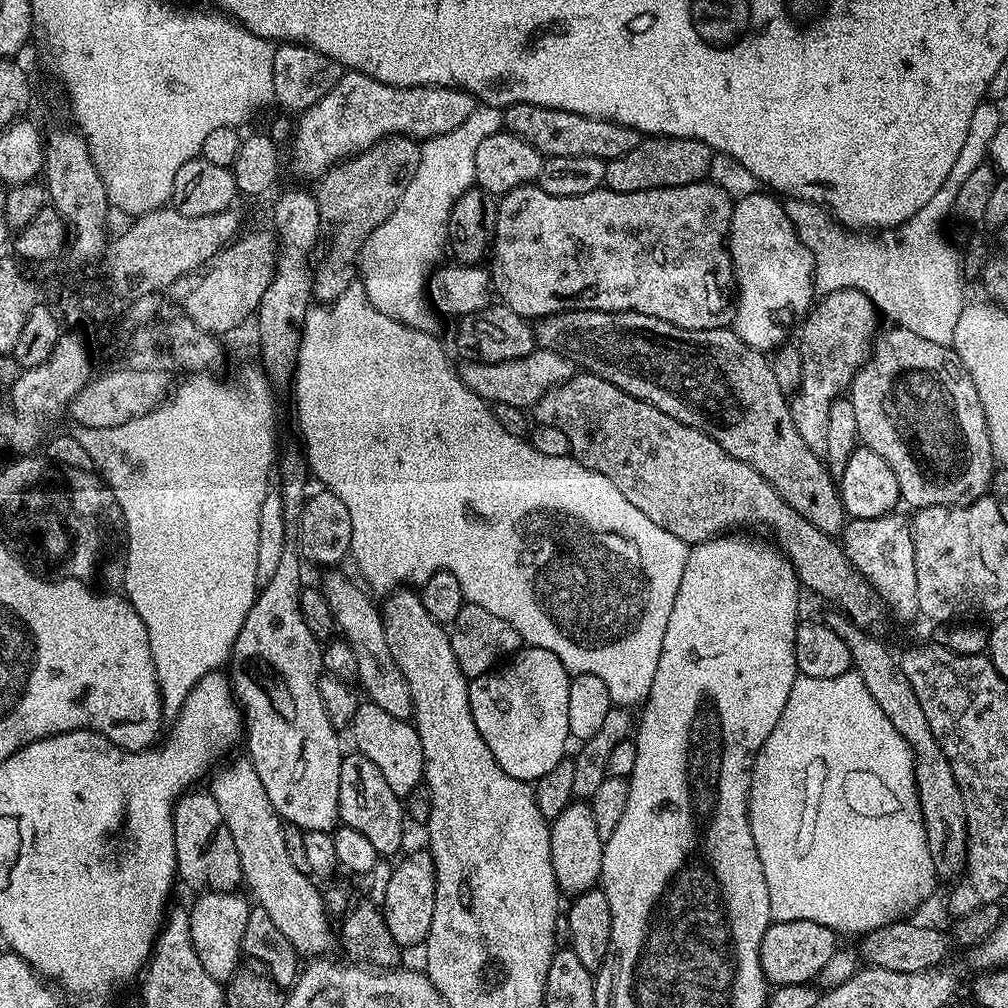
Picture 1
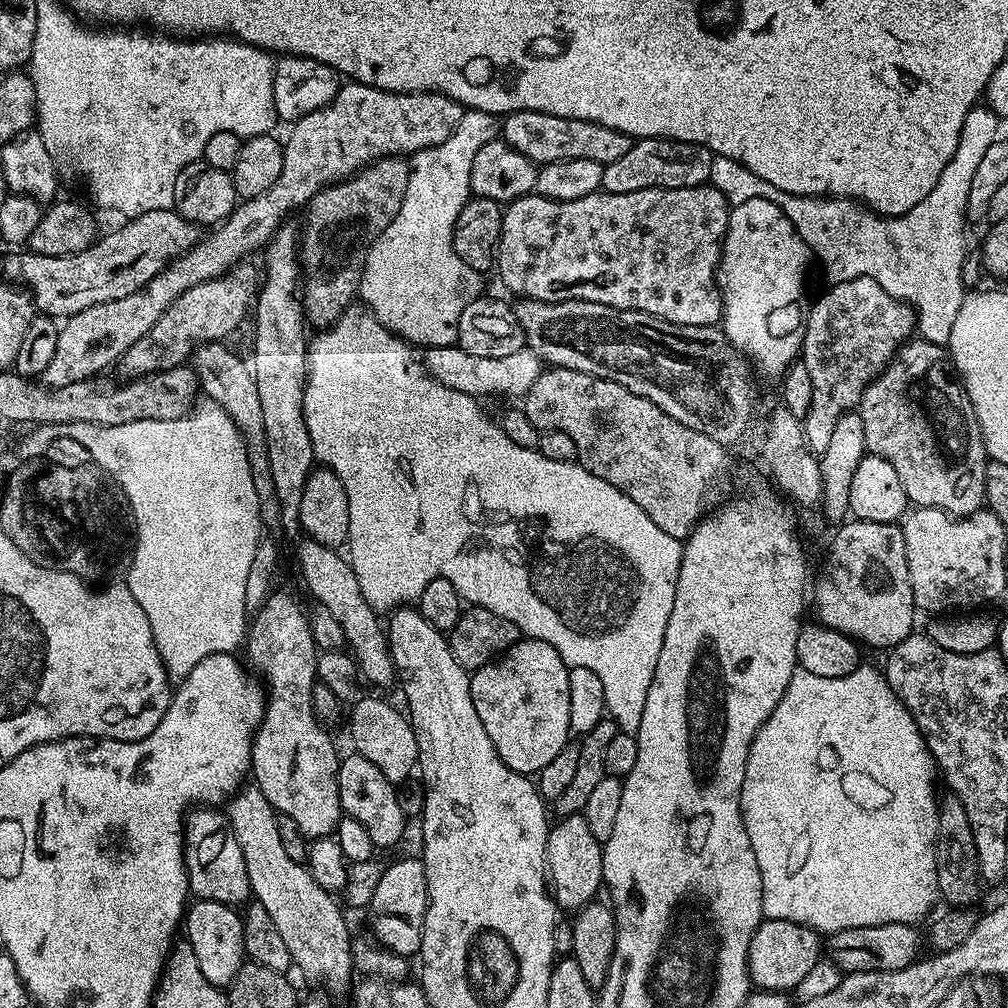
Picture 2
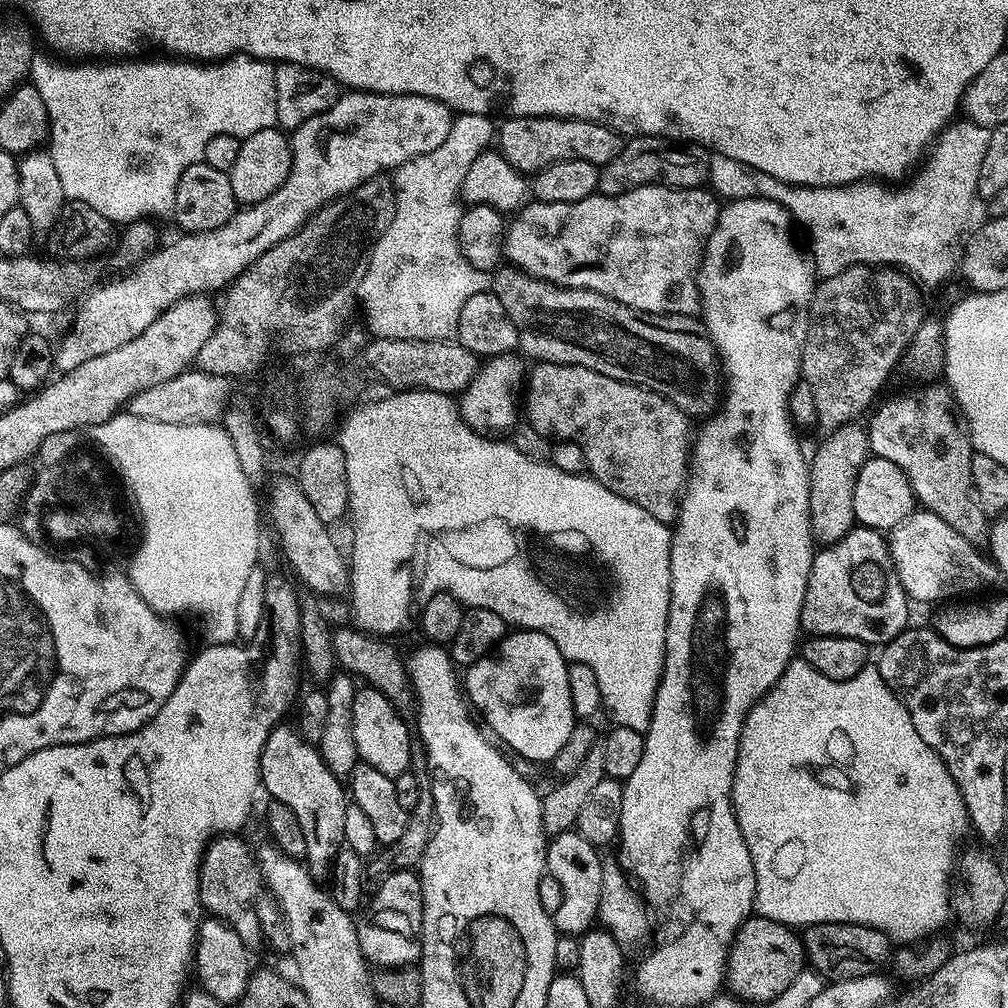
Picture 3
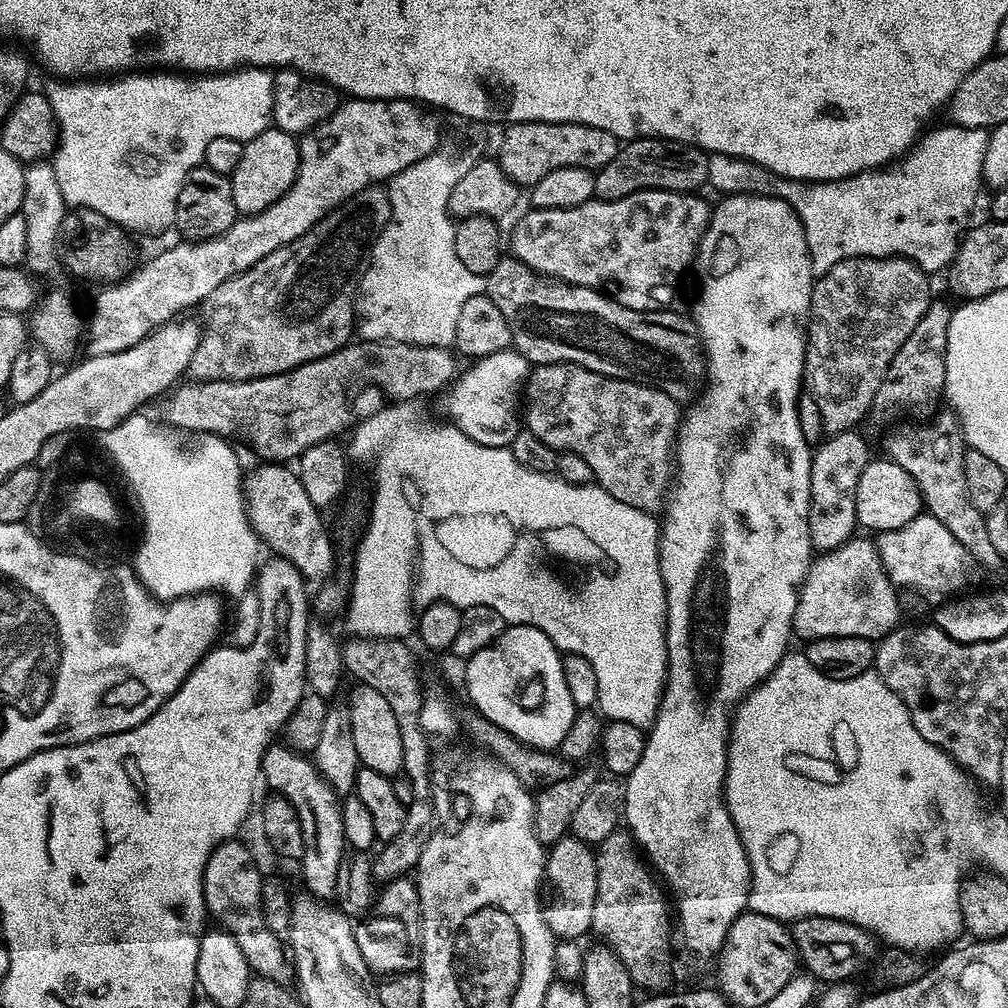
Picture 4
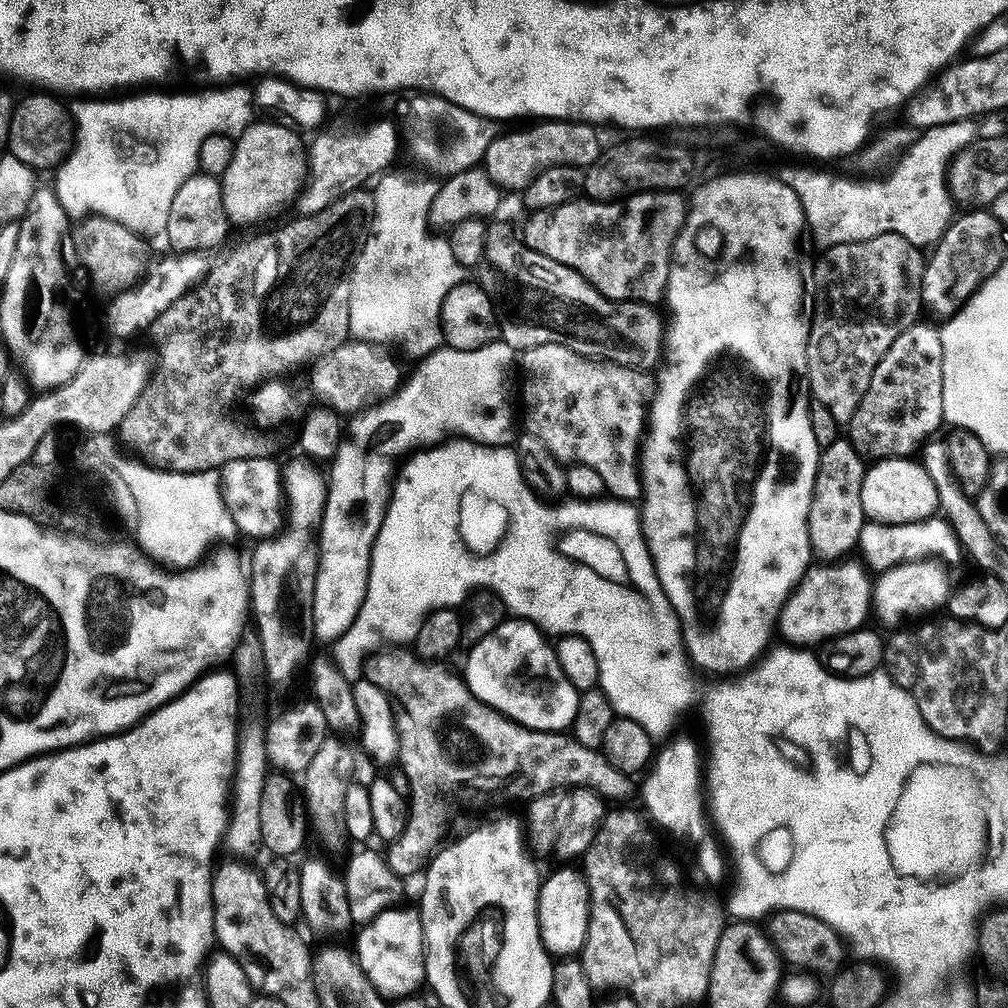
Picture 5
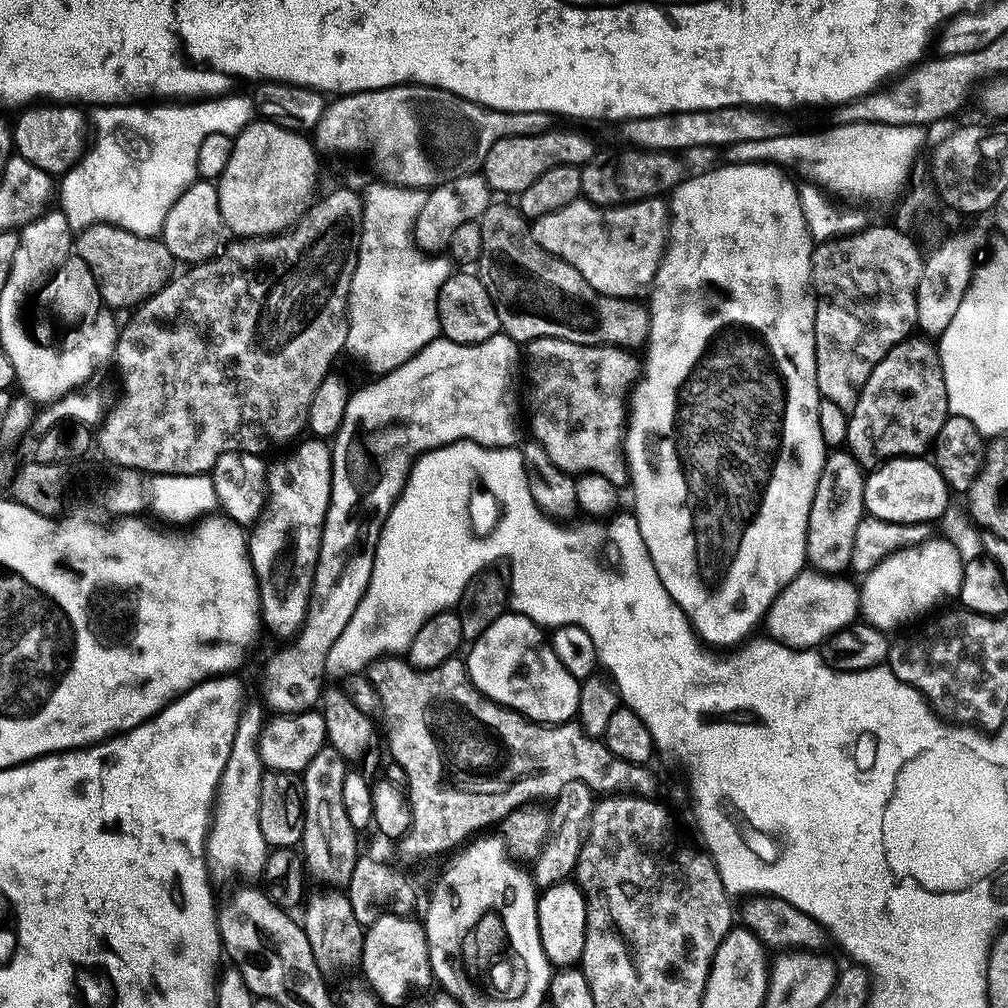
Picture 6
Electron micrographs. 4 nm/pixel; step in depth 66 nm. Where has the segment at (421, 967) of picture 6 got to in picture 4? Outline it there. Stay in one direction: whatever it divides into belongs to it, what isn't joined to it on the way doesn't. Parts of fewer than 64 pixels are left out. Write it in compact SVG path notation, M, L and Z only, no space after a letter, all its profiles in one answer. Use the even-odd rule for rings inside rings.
M412 878L389 880L379 889L370 911L355 925L358 950L376 974L415 972L421 967L420 899Z

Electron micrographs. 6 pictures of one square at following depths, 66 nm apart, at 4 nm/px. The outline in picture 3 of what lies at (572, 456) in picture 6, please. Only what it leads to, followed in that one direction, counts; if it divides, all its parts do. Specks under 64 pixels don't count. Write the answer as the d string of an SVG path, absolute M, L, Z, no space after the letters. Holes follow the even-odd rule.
M540 362L535 367L526 376L526 422L534 426L538 434L557 441L577 443L582 448L587 471L593 480L614 494L642 506L642 510L658 518L658 522L671 525L680 514L682 493L690 477L690 420L684 411L641 384L627 384L618 378L606 378L606 374L598 374L598 370L590 370L586 366Z

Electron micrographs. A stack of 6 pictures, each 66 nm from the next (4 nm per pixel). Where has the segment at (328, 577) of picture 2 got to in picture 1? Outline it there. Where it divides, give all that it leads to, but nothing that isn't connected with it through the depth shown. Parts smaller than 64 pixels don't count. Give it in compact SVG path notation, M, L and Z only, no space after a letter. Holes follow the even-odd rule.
M340 570L325 571L328 573L324 576L322 591L332 611L332 619L339 635L347 641L350 650L354 650L354 658L358 661L356 680L362 692L364 687L363 695L371 703L382 706L386 714L394 714L394 718L399 720L411 721L414 715L410 690L406 686L406 678L402 678L402 670L398 670L398 662L394 662L394 654L390 654L390 645L386 643L381 609L359 583L356 585L350 577L336 571Z

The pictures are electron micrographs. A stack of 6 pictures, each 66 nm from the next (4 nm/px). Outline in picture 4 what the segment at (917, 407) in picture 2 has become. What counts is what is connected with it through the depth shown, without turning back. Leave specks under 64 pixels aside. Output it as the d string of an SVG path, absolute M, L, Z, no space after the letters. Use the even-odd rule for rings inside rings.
M945 410L925 424L900 424L885 438L884 448L888 451L885 452L887 459L902 466L902 470L916 479L923 507L931 516L938 518L938 522L942 522L942 526L946 526L946 530L950 530L950 534L954 534L954 538L958 538L966 550L970 550L981 569L1003 569L1005 565L1002 558L990 542L985 513L979 512L968 497L964 477L966 441L956 413Z

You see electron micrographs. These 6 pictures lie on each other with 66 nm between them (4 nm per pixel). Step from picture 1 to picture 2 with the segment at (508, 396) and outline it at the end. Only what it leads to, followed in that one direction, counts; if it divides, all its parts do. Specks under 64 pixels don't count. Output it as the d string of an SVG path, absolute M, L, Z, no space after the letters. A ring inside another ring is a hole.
M459 346L451 348L430 348L426 352L428 371L438 382L450 386L452 390L462 390L477 398L484 396L516 396L523 398L538 382L542 371L540 355L530 347L519 348L506 358L481 358L479 354L466 354Z

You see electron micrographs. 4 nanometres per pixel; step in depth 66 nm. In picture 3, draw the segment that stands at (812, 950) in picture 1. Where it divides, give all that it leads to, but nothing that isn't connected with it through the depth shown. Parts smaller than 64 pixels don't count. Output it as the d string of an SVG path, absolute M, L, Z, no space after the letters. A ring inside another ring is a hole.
M751 915L744 921L744 925L736 931L736 941L732 944L732 951L728 956L728 975L726 977L727 987L733 988L735 995L740 1000L764 1006L769 1000L777 998L782 990L798 977L800 971L806 968L806 953L804 942L799 935L796 936L787 924L779 924L765 916Z

